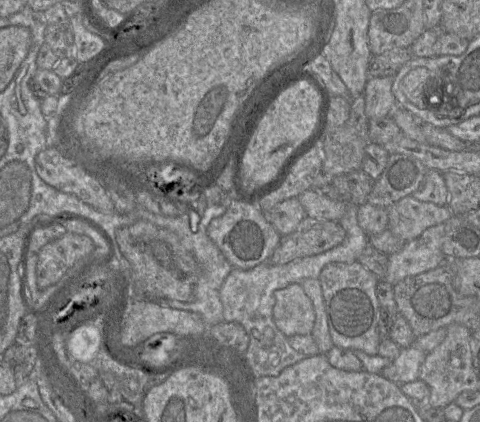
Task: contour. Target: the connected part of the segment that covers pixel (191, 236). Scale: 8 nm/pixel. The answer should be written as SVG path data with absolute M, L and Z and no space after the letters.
M208 204L197 225L197 231L192 231L188 213L181 213L178 216L164 216L150 211L133 210L130 213L138 220L146 220L161 228L174 232L182 245L194 256L200 265L200 277L194 286L194 300L192 302L181 302L174 299L150 299L162 307L170 307L178 310L185 310L198 313L208 326L208 329L217 323L224 322L223 305L220 300L220 288L231 272L233 266L227 261L219 248L213 243L207 234L207 228L212 219L223 215L227 207L221 204Z

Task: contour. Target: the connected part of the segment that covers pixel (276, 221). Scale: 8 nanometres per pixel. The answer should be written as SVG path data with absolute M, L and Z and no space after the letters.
M297 197L285 199L271 210L262 212L266 220L274 226L281 236L292 233L306 217L304 208Z

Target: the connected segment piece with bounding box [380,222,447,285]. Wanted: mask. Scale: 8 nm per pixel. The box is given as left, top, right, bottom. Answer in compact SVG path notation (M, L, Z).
M445 222L427 228L419 237L388 256L388 268L383 279L395 285L408 276L415 276L440 266L446 257L442 251Z

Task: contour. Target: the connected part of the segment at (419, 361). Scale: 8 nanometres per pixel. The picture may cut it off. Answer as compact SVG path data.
M417 347L403 348L399 356L393 359L380 374L386 379L401 385L419 380L420 369L426 356L427 352Z

